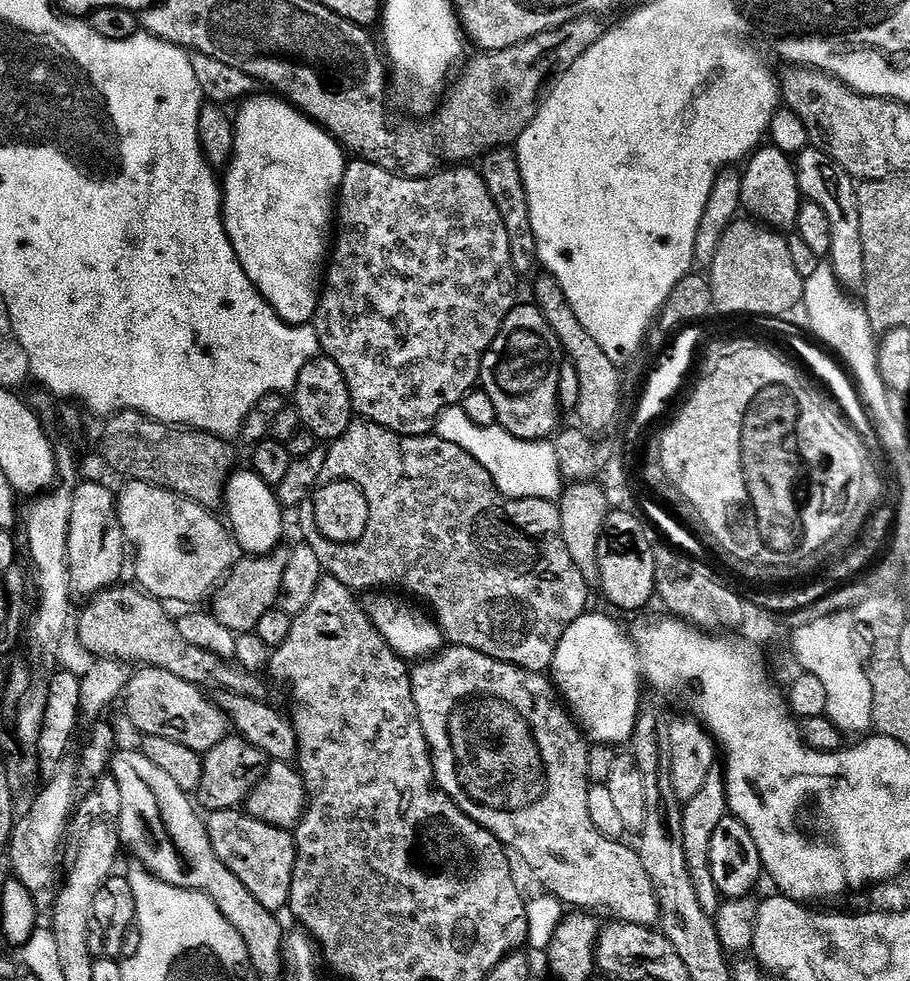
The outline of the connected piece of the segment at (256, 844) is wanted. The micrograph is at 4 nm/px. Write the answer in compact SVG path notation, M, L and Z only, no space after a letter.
M216 810L211 815L206 823L218 858L272 912L287 909L296 865L295 835L289 829L268 824L244 810Z

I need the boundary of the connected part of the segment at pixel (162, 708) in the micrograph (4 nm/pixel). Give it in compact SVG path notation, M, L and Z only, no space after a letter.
M140 666L133 671L126 689L128 716L140 734L161 735L162 738L173 739L174 742L184 743L196 752L206 754L230 734L227 712L207 694L201 685L186 682L186 678L170 674L170 670Z

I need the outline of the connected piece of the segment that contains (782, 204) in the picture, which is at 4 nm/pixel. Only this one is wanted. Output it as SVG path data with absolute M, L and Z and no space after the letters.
M764 146L753 152L742 168L741 207L749 217L773 230L791 229L800 213L802 193L798 168L788 160L791 160L789 153L781 148Z

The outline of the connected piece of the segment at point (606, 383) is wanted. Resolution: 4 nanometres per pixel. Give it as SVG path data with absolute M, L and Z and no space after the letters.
M562 290L556 292L556 296L537 296L534 303L550 322L554 334L560 339L561 349L580 375L578 406L574 409L575 415L580 415L579 423L592 434L607 433L604 431L620 416L620 399L624 396L624 384L620 381L622 368L606 356L602 346L582 326Z

